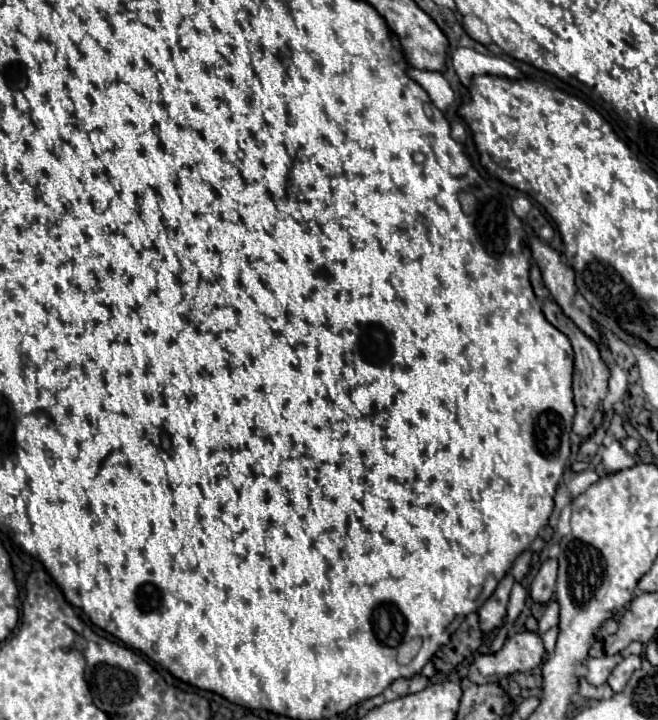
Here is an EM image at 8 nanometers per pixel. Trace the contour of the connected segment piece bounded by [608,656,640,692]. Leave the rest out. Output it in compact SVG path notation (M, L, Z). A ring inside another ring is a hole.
M628 656L628 658L624 658L624 660L612 670L612 674L610 674L610 678L608 678L610 688L612 688L614 692L622 692L624 686L626 686L626 682L630 680L630 676L632 676L632 672L634 672L636 668L640 668L640 656Z

